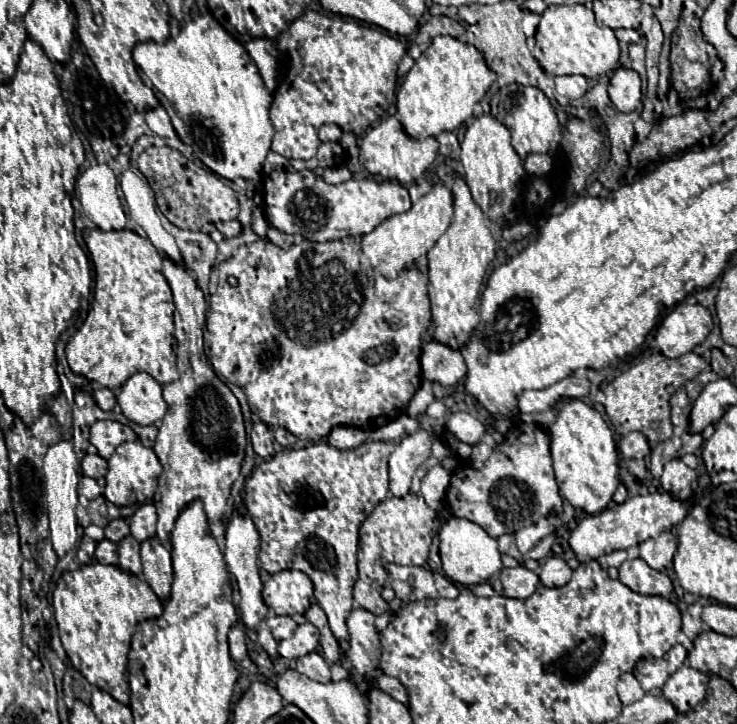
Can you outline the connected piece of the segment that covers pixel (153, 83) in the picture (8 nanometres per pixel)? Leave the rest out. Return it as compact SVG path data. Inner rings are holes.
M197 16L182 24L181 32L175 38L137 44L133 48L133 60L139 66L137 70L143 84L155 92L155 96L171 116L177 136L193 148L193 154L211 172L225 180L259 180L273 138L273 128L269 122L271 94L265 88L257 66L253 64L245 48L235 42L217 20L213 20L211 16Z

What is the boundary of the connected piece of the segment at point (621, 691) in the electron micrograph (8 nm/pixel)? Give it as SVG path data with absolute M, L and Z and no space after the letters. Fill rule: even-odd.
M633 674L619 676L615 688L617 688L617 694L619 694L621 704L631 704L631 702L635 702L635 700L639 700L639 698L645 696L641 684L637 682L637 678Z

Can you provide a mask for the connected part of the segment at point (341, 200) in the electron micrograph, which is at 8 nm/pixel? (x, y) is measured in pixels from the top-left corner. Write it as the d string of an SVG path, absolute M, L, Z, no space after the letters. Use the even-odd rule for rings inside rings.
M275 170L269 176L269 180L265 182L263 198L265 198L265 212L273 228L281 230L283 234L301 234L303 238L315 242L339 240L347 236L365 236L389 216L407 212L407 208L411 208L409 192L395 182L377 182L373 178L349 178L347 182L333 186L333 184L325 184L323 178L317 174L305 172L303 176L301 172L289 172L289 170Z

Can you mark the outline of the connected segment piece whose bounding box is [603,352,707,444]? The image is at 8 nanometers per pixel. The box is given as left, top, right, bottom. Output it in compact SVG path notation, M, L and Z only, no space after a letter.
M689 352L681 358L667 358L663 354L651 354L631 366L627 372L619 374L611 384L605 386L605 412L613 424L613 428L623 436L627 432L639 432L651 442L665 442L673 434L671 424L671 396L689 380L693 380L699 372L707 368L703 356Z

